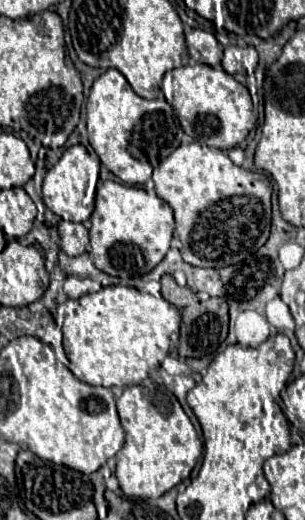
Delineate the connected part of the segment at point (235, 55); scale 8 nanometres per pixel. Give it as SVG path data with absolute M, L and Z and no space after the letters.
M228 46L223 52L222 68L228 74L244 72L251 75L258 65L259 55L252 46Z

